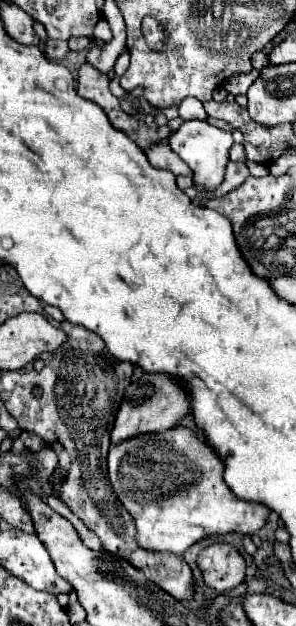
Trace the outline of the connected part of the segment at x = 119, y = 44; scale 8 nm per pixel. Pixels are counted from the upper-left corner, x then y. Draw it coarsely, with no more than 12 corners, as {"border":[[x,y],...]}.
{"border":[[124,30],[102,48],[98,60],[88,60],[104,74],[114,70],[116,58],[126,48]]}

